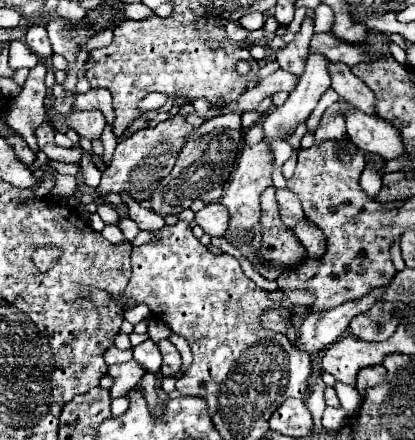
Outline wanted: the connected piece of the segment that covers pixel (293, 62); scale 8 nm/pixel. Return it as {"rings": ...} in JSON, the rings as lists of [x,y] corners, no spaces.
{"rings":[[[306,16],[300,26],[300,32],[294,34],[294,40],[284,48],[276,50],[276,60],[280,68],[300,76],[300,72],[304,72],[304,56],[308,56],[310,38],[312,38],[312,18]]]}

